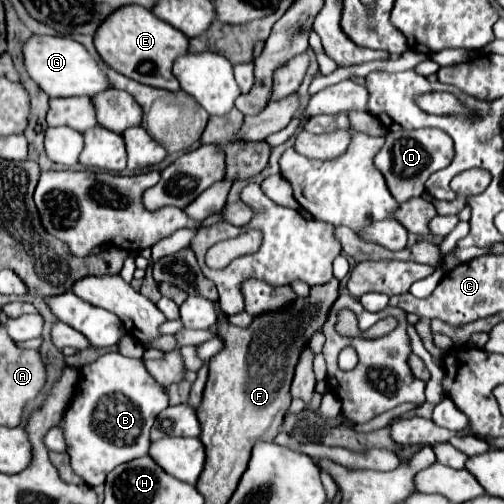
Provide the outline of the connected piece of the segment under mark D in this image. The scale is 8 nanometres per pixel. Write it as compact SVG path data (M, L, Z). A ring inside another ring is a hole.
M389 131L383 149L375 155L375 165L381 169L387 187L397 203L419 197L425 191L425 181L431 173L447 167L453 159L453 147L447 143L433 143L433 135L401 135L401 131Z

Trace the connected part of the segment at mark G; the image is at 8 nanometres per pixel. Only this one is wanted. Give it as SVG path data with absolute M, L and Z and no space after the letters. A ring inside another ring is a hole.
M33 35L25 43L25 67L33 81L49 95L49 97L93 97L111 87L109 77L103 73L99 61L91 57L85 45L77 43L71 37L47 37Z

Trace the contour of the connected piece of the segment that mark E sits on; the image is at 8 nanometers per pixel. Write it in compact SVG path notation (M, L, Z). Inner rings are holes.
M127 5L127 9L119 9L119 13L113 13L111 17L107 17L107 21L103 21L99 35L95 35L93 41L103 61L115 71L151 87L181 91L171 67L177 57L189 51L189 39L173 25L157 19L149 9L143 9L139 5Z

